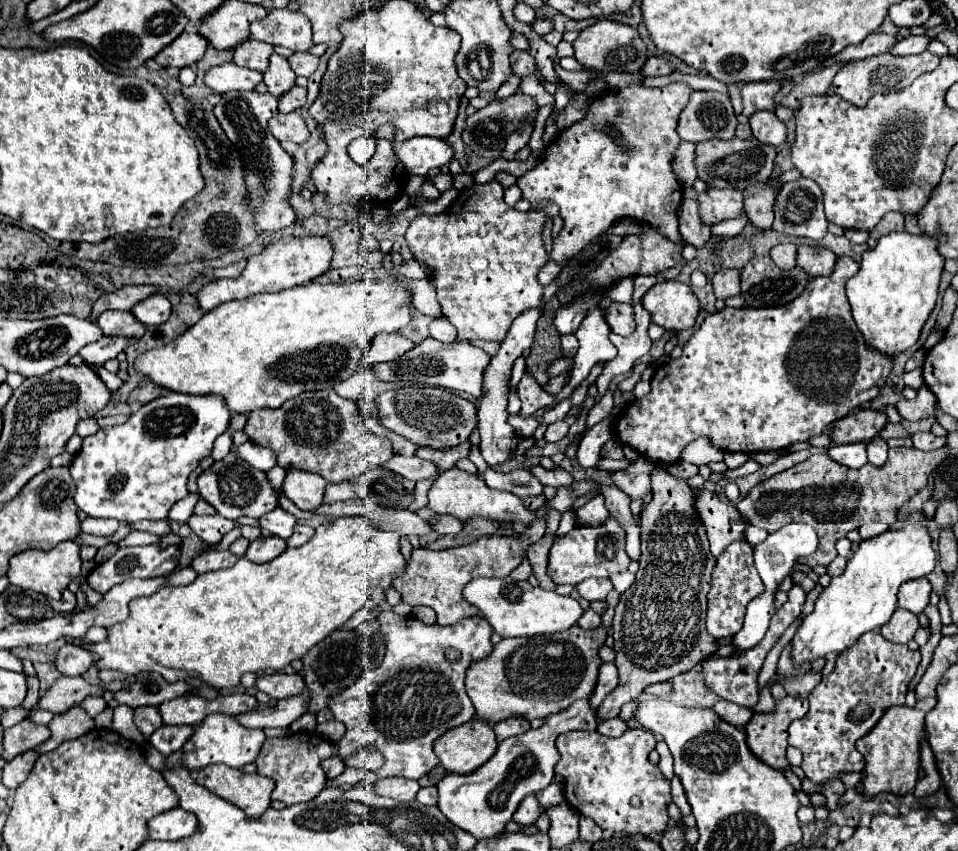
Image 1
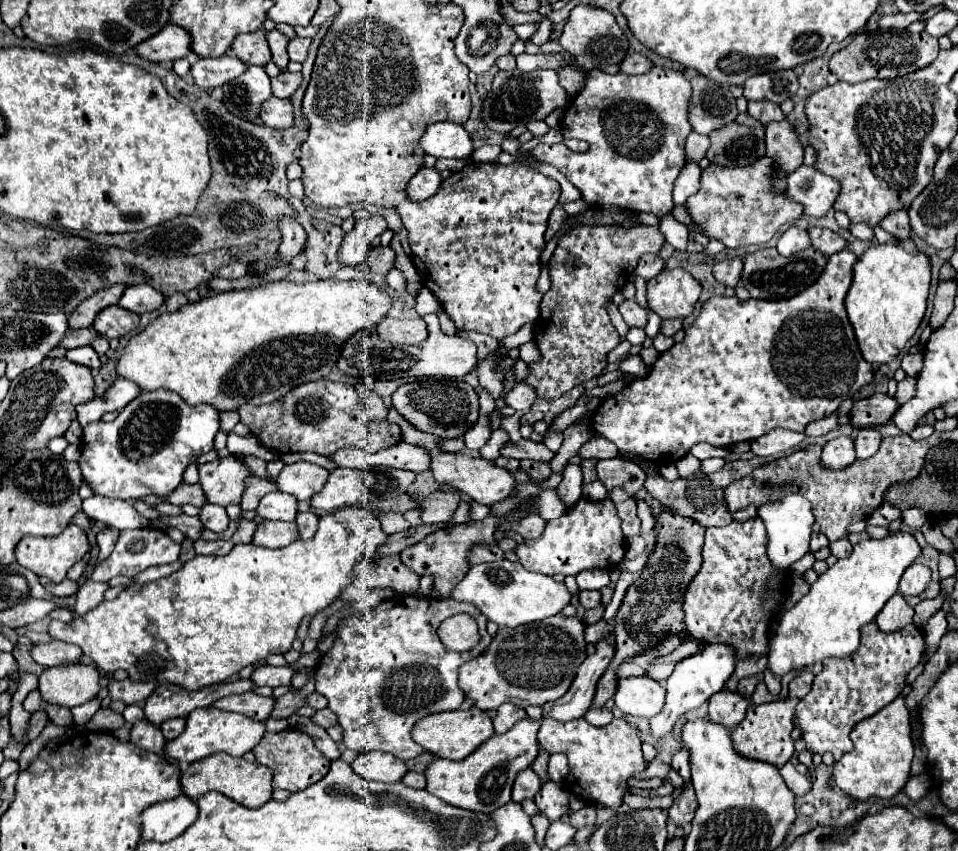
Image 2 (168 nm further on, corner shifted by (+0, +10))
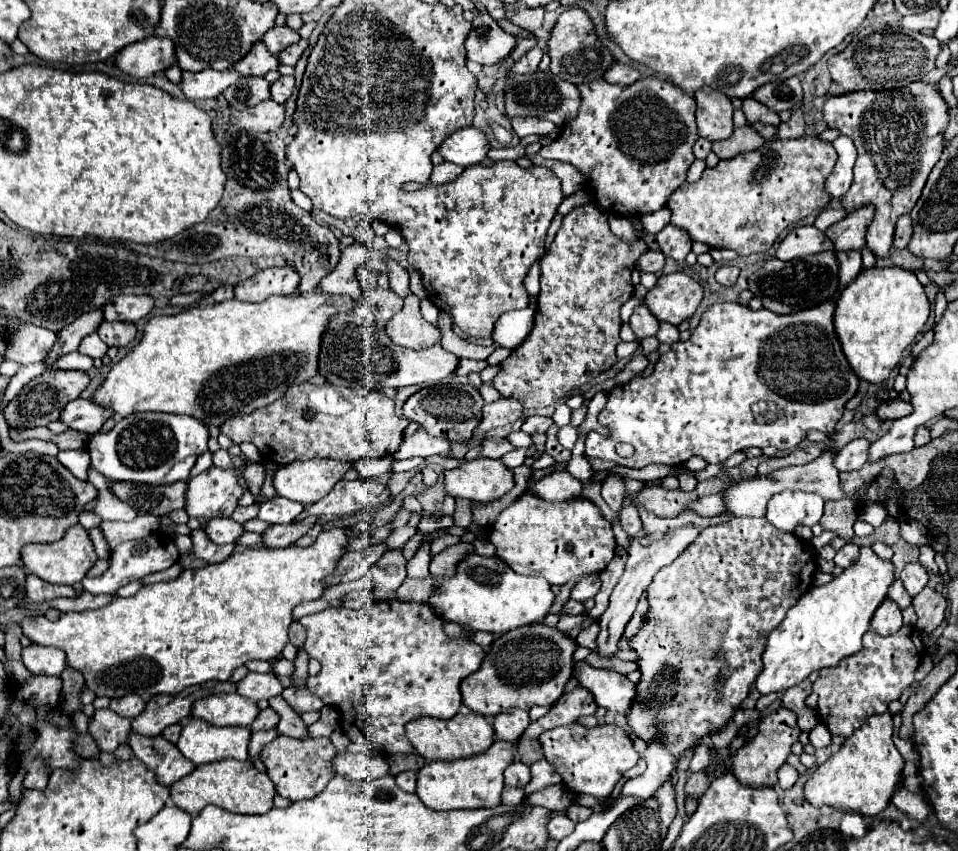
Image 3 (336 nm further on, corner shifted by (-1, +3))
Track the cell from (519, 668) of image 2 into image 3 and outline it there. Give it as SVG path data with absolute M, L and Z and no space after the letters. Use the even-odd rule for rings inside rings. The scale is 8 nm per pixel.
M544 624L510 630L490 644L480 670L462 680L462 702L482 716L496 716L508 708L550 708L564 694L564 686L570 680L574 650L576 640Z

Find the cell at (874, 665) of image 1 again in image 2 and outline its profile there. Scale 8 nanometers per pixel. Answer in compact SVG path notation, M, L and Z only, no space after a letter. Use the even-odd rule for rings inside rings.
M869 623L861 627L861 645L853 655L825 659L823 671L815 677L811 691L799 701L793 715L793 725L801 731L807 751L813 755L843 755L851 751L851 729L901 695L907 673L919 663L925 651L923 643L923 633L913 623L893 633L883 633L875 623Z

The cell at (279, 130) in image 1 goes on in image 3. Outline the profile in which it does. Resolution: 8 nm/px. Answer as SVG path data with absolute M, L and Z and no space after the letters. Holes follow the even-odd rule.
M266 100L258 106L252 106L250 110L232 112L230 122L234 122L234 126L242 126L242 130L272 132L278 130L284 122L284 106L276 104L274 100Z

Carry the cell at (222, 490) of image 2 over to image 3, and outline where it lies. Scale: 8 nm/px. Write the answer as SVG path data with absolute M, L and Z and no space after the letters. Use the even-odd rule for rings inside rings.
M212 466L210 470L192 476L188 480L188 488L186 488L186 514L190 518L200 520L200 526L206 528L206 524L212 518L228 518L236 508L238 508L238 498L244 494L244 490L238 484L238 472L236 470L222 470Z

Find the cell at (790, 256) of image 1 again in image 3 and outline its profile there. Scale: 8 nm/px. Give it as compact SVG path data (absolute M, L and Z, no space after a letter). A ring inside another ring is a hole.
M798 226L780 242L776 256L778 260L792 260L824 250L834 250L834 242L830 242L824 232L816 226Z

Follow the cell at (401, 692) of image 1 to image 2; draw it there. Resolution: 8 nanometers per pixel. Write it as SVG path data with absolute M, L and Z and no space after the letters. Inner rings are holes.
M395 595L363 615L341 619L339 637L319 663L315 689L327 697L329 709L339 717L343 745L357 755L377 749L403 761L425 753L413 741L411 731L417 719L425 715L461 707L465 693L457 685L457 669L489 647L491 635L485 625L485 615L469 603L419 595ZM457 613L469 613L477 621L481 635L479 645L465 653L447 649L437 635L437 627Z

